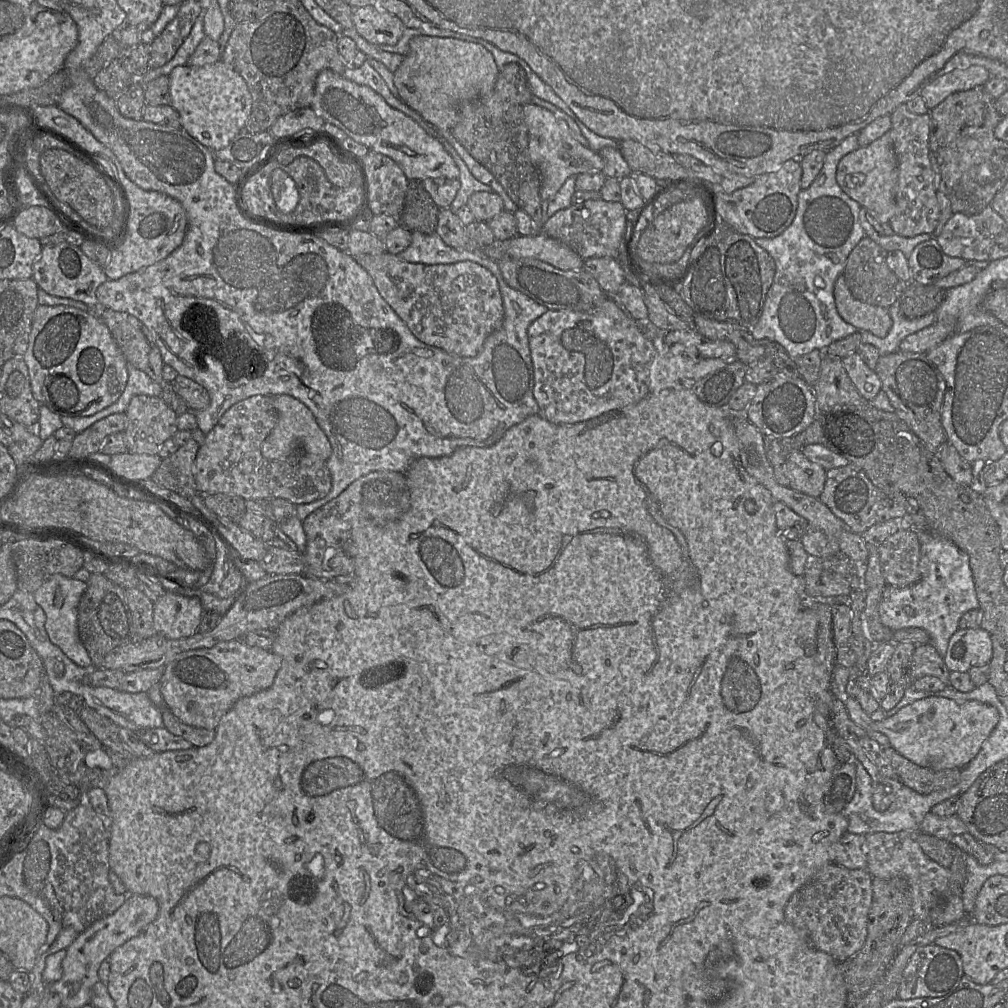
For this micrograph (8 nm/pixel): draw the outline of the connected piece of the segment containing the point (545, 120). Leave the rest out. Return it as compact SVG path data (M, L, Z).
M532 103L523 107L523 115L528 128L529 156L541 175L540 197L542 201L550 201L571 176L602 172L603 158L599 153L575 140L565 121L555 117L547 109Z

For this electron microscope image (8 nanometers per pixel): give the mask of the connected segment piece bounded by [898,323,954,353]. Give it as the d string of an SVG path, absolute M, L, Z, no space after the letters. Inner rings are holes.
M935 323L905 337L898 348L901 352L927 353L954 332L950 325Z

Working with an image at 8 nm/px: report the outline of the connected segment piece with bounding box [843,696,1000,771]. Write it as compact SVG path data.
M847 696L843 703L855 724L865 731L881 732L888 737L896 752L918 766L934 771L965 768L977 756L1000 720L997 708L975 700L926 697L906 705L882 721L874 720L859 702L850 696Z

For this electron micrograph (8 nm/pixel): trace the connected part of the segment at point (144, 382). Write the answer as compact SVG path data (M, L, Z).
M126 362L128 380L120 397L110 406L95 413L95 421L114 413L124 413L131 399L136 395L161 396L162 385L154 382L143 371Z

